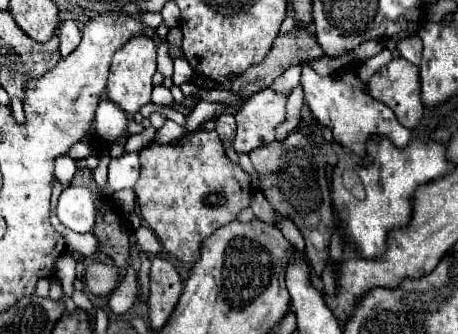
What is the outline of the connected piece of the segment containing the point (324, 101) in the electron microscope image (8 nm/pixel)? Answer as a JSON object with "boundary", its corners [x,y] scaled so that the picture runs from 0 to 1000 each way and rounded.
{"boundary":[[[662,195],[657,260],[666,272],[666,302],[679,326],[679,338],[688,344],[688,356],[705,380],[718,380],[727,392],[727,410],[745,440],[753,440],[758,452],[766,452],[784,470],[797,464],[801,416],[814,410],[814,404],[845,410],[867,446],[884,446],[889,428],[897,422],[897,392],[884,386],[867,362],[862,338],[845,314],[810,296],[806,272],[801,272],[801,254],[793,254],[788,237],[784,237],[784,207],[779,201],[758,207],[749,219],[745,243],[731,243],[727,231],[701,231],[675,195]]]}

